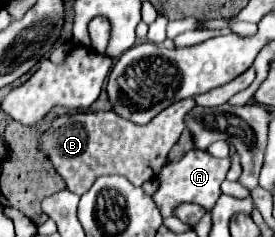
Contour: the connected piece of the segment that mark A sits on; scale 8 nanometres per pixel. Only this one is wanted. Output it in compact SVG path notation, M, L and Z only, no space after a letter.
M193 148L189 150L179 162L177 162L177 170L175 164L169 164L159 172L159 188L157 192L151 196L155 200L155 204L159 206L159 212L163 218L173 216L173 206L177 206L177 202L195 202L199 206L203 206L207 212L215 206L217 198L221 196L221 182L227 176L229 170L229 158L213 158L209 152Z

